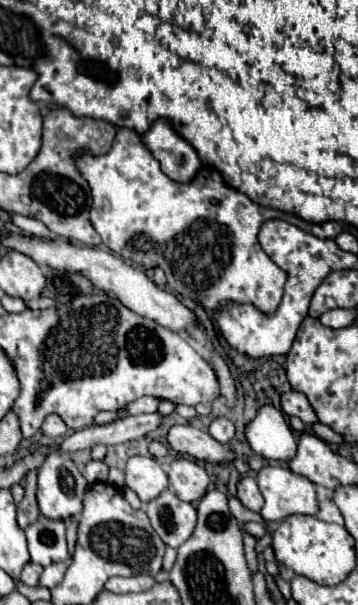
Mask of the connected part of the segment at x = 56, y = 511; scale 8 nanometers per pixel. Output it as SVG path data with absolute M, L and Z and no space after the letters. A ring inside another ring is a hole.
M49 453L39 469L39 509L49 519L69 519L81 513L87 481L69 455Z

